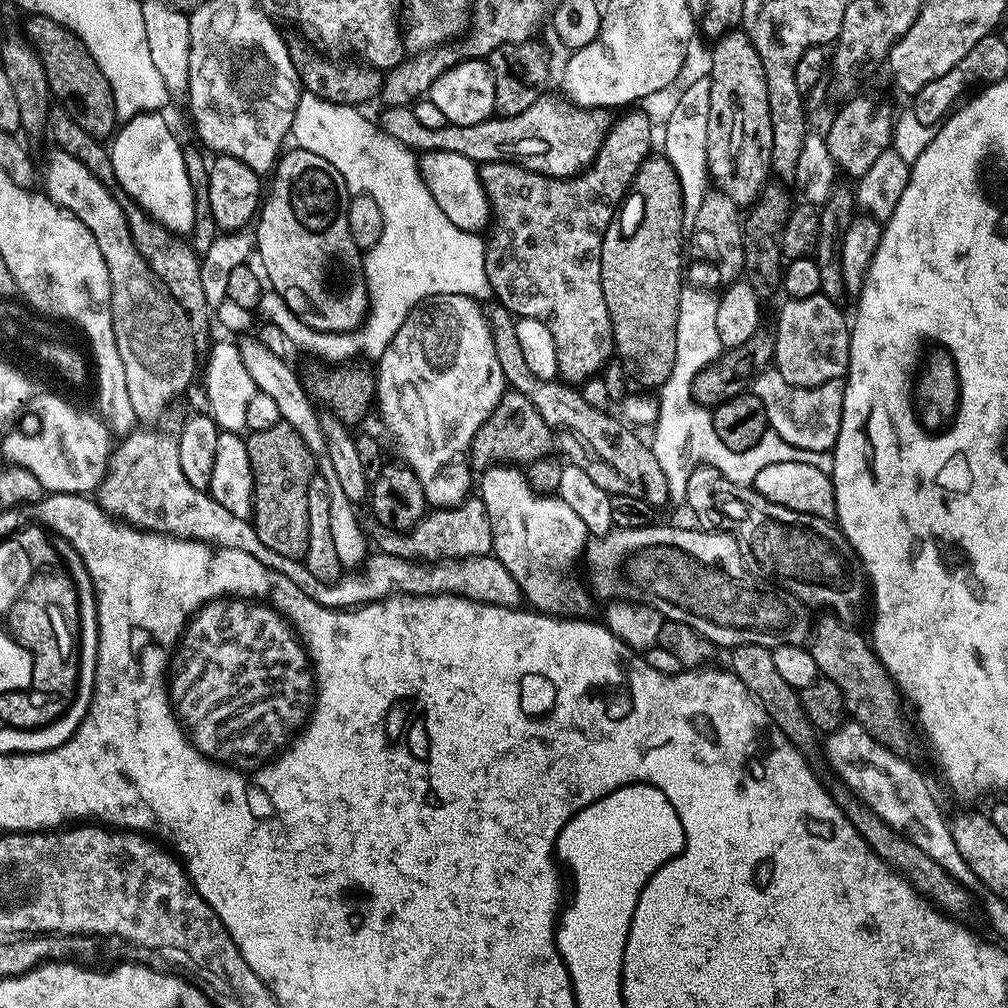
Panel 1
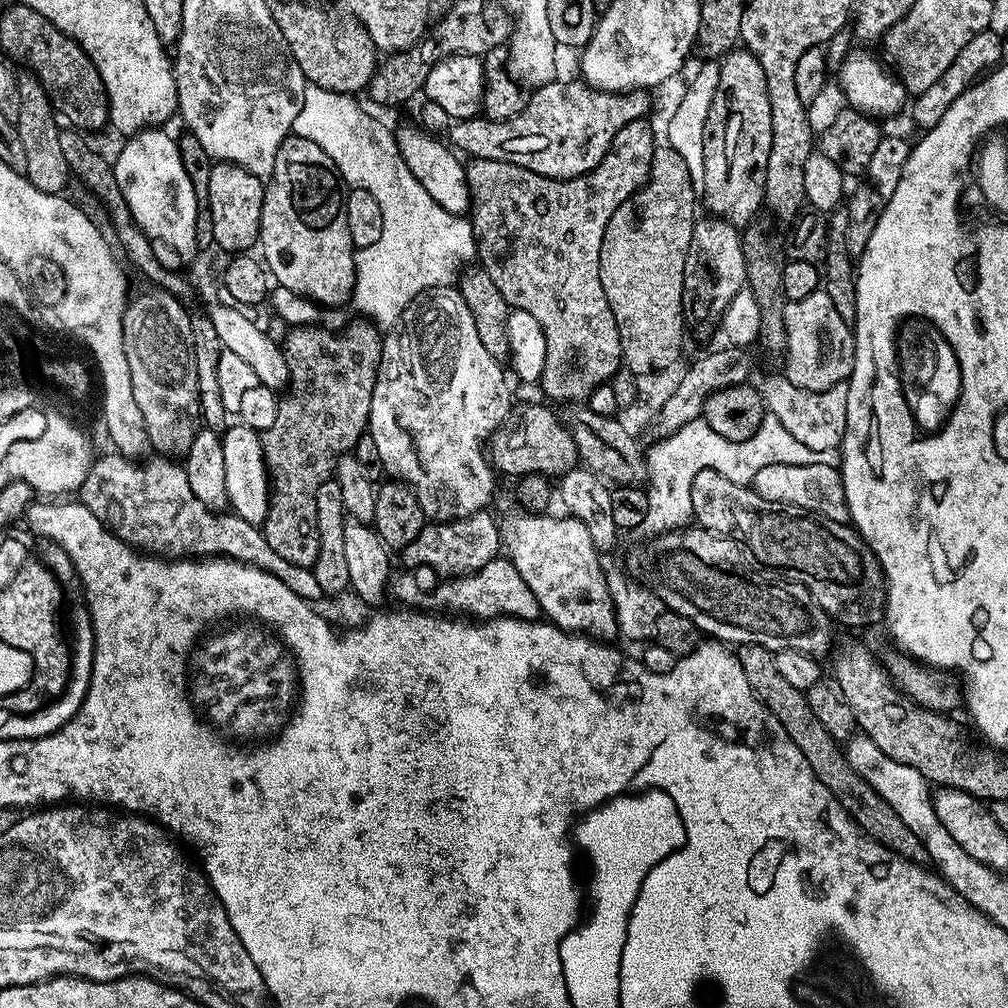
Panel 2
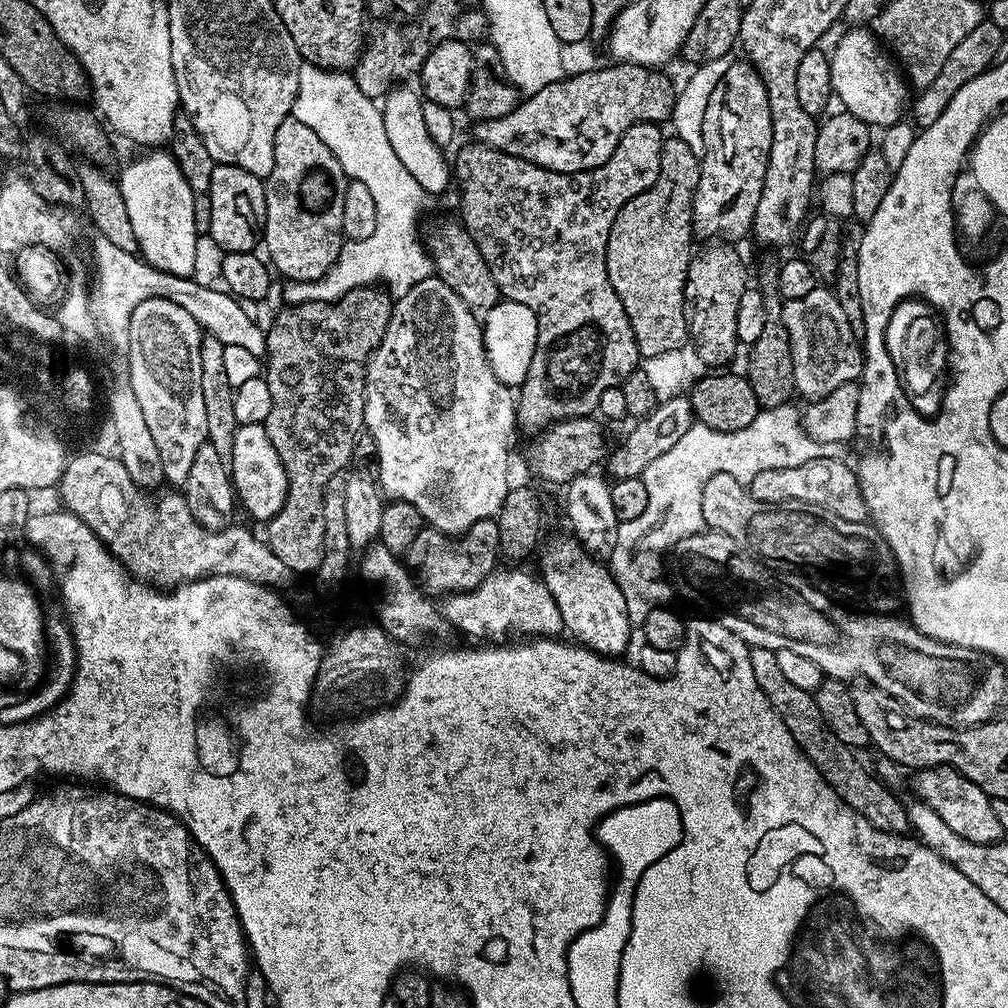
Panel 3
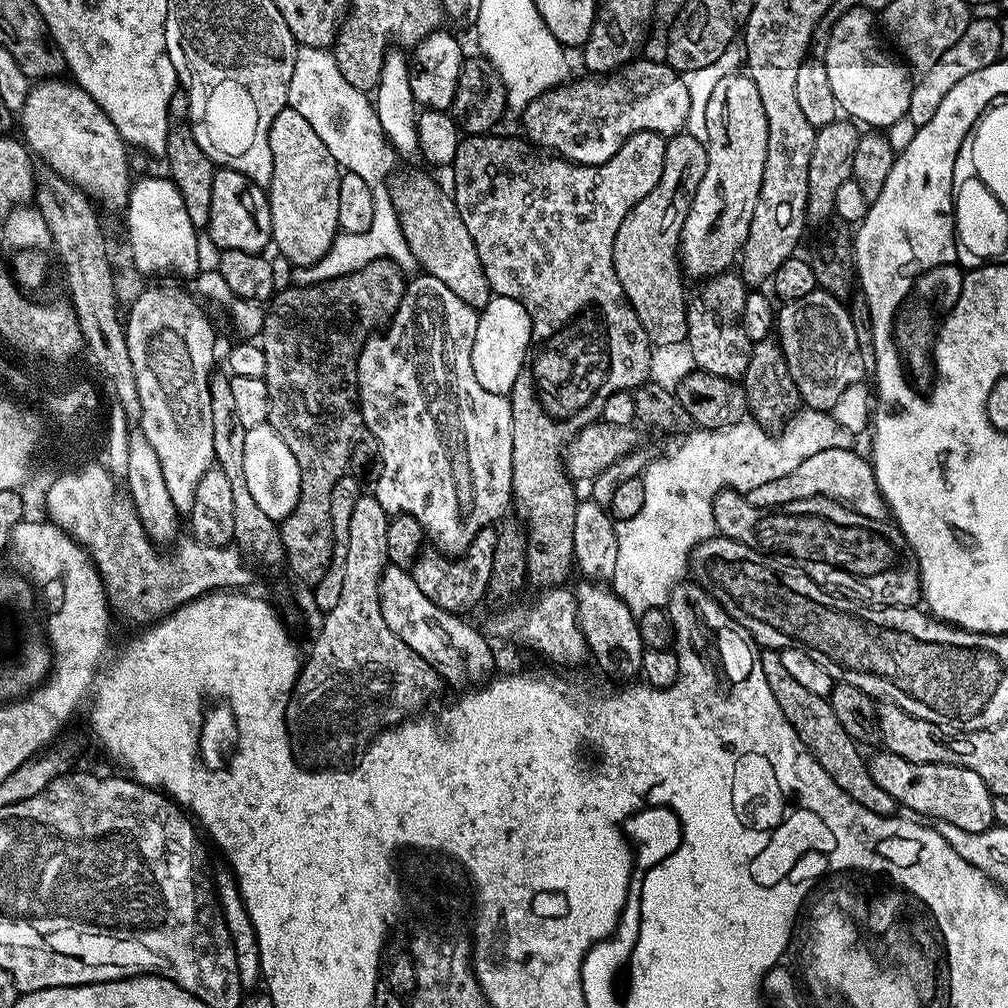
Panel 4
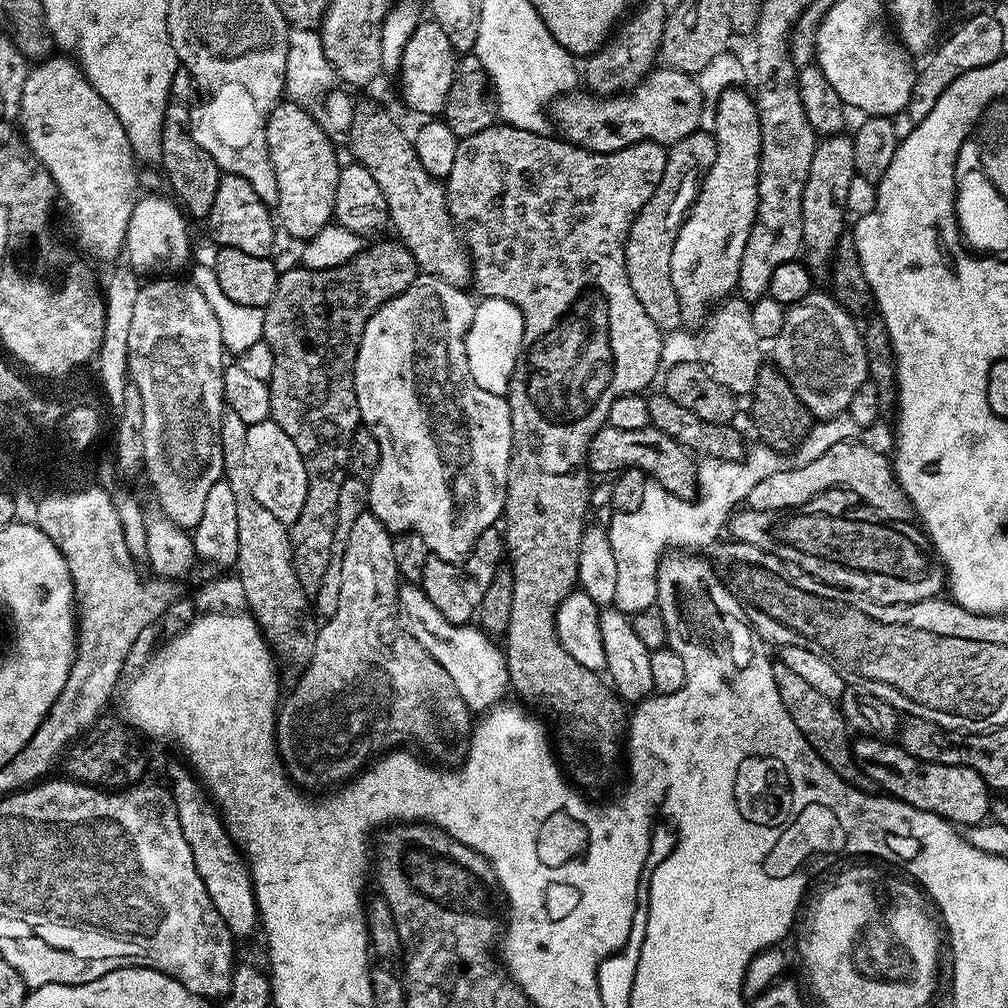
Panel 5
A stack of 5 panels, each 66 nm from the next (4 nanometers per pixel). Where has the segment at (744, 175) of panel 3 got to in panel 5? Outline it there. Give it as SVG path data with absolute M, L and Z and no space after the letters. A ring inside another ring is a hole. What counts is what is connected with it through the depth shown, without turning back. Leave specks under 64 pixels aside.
M743 87L728 88L716 104L714 166L710 166L700 183L700 192L678 230L678 238L674 238L670 278L678 294L680 318L685 325L699 325L707 317L710 306L721 303L737 291L742 254L756 221L762 130L756 101L744 92Z

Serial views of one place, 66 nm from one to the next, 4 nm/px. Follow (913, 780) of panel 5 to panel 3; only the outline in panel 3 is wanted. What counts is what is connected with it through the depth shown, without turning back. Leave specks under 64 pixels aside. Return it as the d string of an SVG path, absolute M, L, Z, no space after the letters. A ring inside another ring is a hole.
M921 768L915 773L916 793L915 799L921 800L954 834L962 834L975 844L995 844L1005 835L1005 832L998 824L997 815L994 814L991 805L992 797L981 790L970 778L966 778L955 768Z

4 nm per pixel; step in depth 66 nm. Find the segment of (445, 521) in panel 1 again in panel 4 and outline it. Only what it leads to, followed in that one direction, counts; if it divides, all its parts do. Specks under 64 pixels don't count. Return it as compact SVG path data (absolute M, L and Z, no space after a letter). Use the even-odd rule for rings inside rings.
M489 526L476 535L474 542L464 553L449 556L435 547L425 547L420 557L414 562L411 574L419 589L442 610L464 614L467 608L475 606L485 599L485 592L490 582L491 559L494 558L497 529Z

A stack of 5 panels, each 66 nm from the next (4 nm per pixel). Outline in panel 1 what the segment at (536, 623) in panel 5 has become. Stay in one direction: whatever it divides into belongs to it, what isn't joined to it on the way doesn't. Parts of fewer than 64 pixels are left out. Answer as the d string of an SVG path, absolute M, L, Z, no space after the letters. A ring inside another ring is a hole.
M641 110L625 111L625 116L615 121L612 128L606 134L602 146L598 150L595 160L584 169L583 172L571 178L557 178L555 176L543 176L540 172L531 172L528 168L523 168L517 164L507 164L499 160L493 164L483 165L479 169L481 184L485 188L485 194L491 204L491 219L494 223L491 225L492 241L489 239L486 244L484 257L486 258L486 274L488 275L488 287L491 295L495 297L502 307L508 309L513 317L523 318L529 316L535 320L540 320L548 327L550 334L554 334L554 346L558 354L558 376L565 384L580 386L585 381L595 377L597 373L605 367L614 356L614 345L612 343L612 323L610 314L606 310L606 298L602 294L602 266L600 265L600 255L602 254L602 238L610 226L612 217L616 215L621 200L629 195L632 187L632 179L638 174L642 162L647 160L652 152L650 142L651 124L646 114Z

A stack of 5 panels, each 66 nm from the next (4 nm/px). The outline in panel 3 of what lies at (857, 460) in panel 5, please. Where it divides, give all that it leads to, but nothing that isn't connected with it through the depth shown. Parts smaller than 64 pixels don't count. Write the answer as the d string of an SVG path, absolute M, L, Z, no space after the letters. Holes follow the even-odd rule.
M818 456L814 457L813 460L803 462L800 466L793 466L789 469L765 470L762 474L758 474L753 481L750 481L746 487L752 496L758 498L758 502L765 506L781 504L782 502L798 502L799 504L822 506L826 510L838 514L838 518L846 518L846 522L863 524L869 519L868 507L862 498L860 479L856 477L855 467L851 463L848 464L844 460L836 460L834 457Z

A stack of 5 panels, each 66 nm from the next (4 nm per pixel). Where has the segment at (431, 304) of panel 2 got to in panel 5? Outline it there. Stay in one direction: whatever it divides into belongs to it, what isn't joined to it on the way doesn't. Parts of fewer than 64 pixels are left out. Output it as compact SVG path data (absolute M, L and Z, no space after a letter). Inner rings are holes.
M420 278L417 279L415 284L405 290L402 294L392 297L378 309L370 319L366 322L366 326L362 330L362 338L360 339L360 345L358 346L358 354L356 355L356 361L354 362L354 390L356 391L356 397L358 398L358 406L360 407L360 418L363 427L369 428L374 434L374 438L378 438L378 446L380 447L380 461L378 462L378 470L372 475L371 481L368 484L368 508L370 511L378 517L383 524L388 528L388 531L393 534L399 534L402 532L417 532L417 534L424 539L426 546L428 547L431 555L442 558L446 562L451 564L462 564L467 560L468 556L472 552L472 548L478 542L478 538L487 529L493 527L503 517L504 514L504 499L506 498L506 490L508 489L508 467L510 466L510 458L512 457L512 415L510 414L510 406L507 399L498 394L490 394L490 390L482 390L482 386L478 386L478 382L474 382L474 374L470 374L470 362L466 358L466 334L468 333L468 327L472 321L472 313L474 311L474 300L468 297L469 293L463 288L455 288L450 286L446 282L437 280L435 278Z

